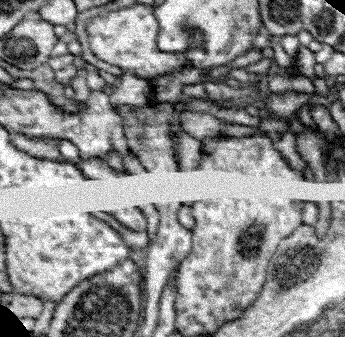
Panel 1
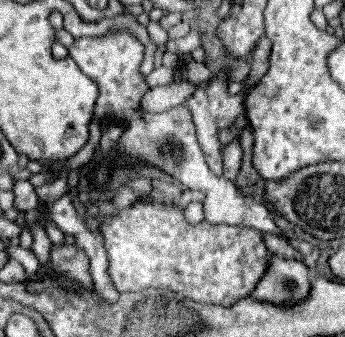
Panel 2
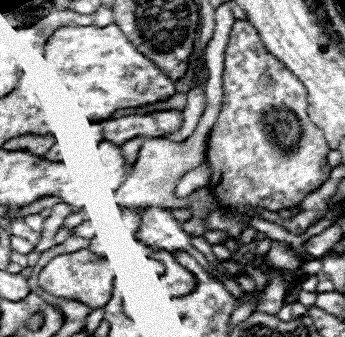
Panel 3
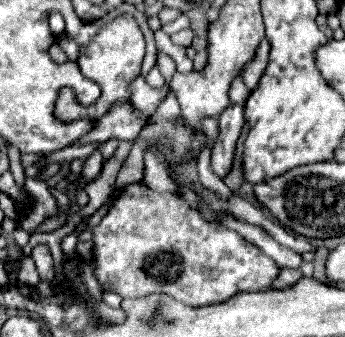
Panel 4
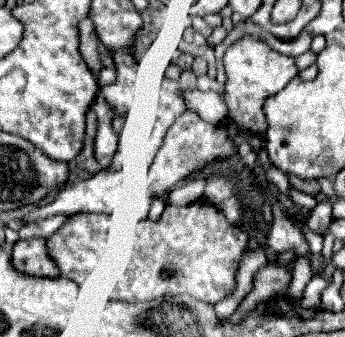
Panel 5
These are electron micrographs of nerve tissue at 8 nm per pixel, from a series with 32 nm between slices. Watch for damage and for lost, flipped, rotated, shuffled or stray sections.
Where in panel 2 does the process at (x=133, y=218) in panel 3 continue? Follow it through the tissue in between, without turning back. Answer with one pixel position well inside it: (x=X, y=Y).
(x=160, y=100)

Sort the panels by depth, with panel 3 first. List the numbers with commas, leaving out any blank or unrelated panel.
3, 4, 1, 5, 2

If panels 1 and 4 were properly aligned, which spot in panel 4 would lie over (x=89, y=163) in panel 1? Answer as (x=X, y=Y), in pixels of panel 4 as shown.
(x=233, y=114)

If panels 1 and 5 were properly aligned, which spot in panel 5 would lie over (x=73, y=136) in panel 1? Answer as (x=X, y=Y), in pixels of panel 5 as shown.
(x=122, y=74)

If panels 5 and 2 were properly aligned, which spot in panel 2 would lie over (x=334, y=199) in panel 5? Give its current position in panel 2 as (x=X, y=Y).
(x=13, y=173)

